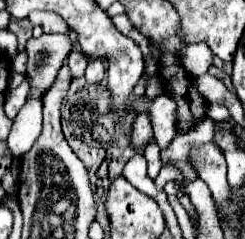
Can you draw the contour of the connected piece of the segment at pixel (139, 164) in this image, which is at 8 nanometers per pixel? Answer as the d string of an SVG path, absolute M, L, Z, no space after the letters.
M135 154L125 164L123 174L135 188L153 198L159 204L159 208L163 210L163 214L165 214L165 210L171 210L173 212L173 208L167 202L167 194L163 190L157 190L154 181L149 178L145 157Z

